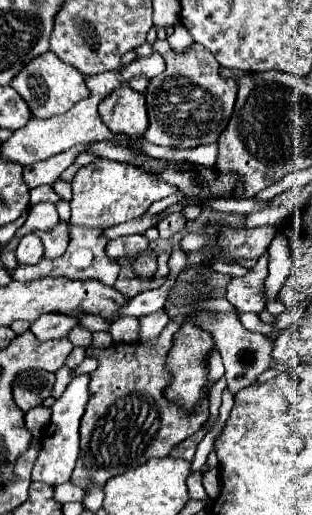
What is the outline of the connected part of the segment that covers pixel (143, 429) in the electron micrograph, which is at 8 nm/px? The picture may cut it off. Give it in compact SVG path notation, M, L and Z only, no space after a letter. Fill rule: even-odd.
M169 322L161 336L149 340L149 342L135 342L135 344L113 344L109 348L87 348L87 356L95 356L99 360L99 368L91 372L91 384L89 384L89 402L85 408L85 414L81 418L81 452L77 466L73 470L71 482L79 488L87 490L87 484L99 484L99 488L105 486L105 482L113 476L119 476L135 466L141 466L149 458L155 456L167 456L169 450L197 432L201 424L209 416L209 402L203 400L195 414L185 414L175 402L169 402L163 396L163 388L167 386L167 372L165 372L165 356L171 348L173 336L179 330L177 322Z

